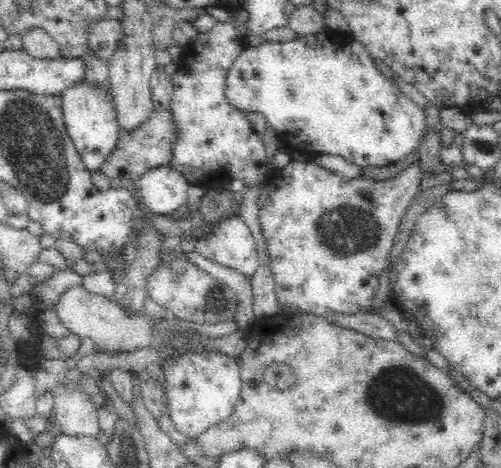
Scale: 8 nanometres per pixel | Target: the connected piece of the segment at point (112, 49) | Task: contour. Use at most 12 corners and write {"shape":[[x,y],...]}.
{"shape":[[121,19],[93,21],[92,54],[107,62],[125,31]]}

